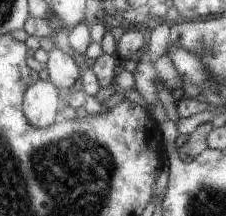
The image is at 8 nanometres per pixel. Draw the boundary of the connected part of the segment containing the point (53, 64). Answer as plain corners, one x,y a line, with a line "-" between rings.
47,48
46,71
47,79
59,91
77,87
79,69
75,59
62,53
58,48

